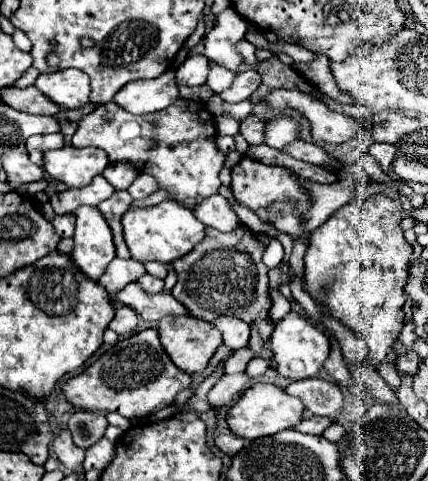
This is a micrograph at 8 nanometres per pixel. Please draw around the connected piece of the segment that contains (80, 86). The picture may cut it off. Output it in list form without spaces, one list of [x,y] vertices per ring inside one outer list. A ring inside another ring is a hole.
[[[77,68],[41,74],[35,86],[61,108],[81,108],[89,102],[89,76]]]

